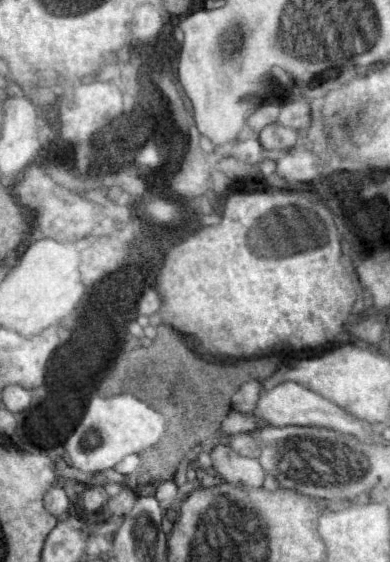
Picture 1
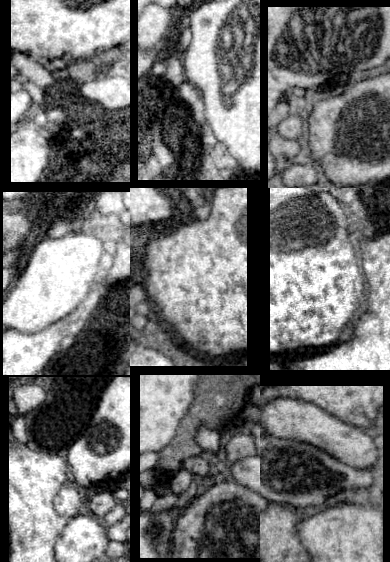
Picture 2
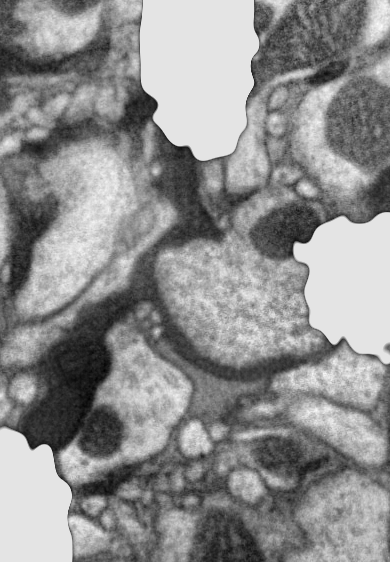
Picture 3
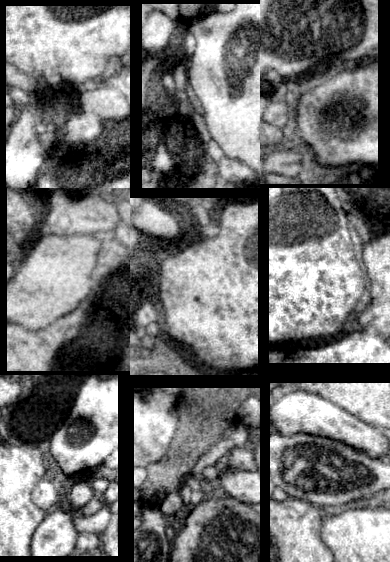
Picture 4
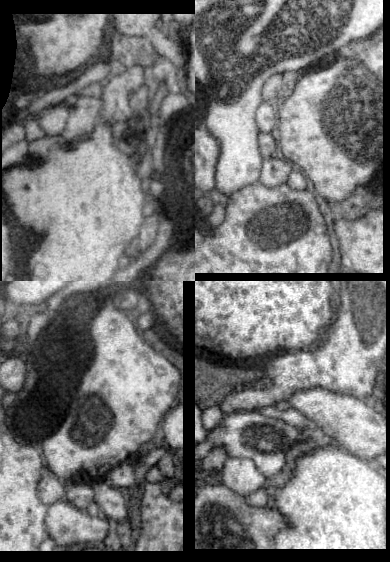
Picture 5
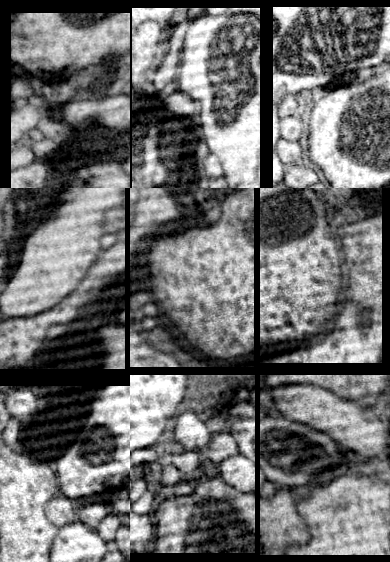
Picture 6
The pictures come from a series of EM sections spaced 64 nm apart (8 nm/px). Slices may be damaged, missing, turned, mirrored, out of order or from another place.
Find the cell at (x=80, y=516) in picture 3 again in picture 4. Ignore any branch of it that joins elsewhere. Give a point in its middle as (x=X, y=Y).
(x=55, y=538)

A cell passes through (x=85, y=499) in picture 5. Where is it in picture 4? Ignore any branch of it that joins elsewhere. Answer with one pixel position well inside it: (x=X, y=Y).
(x=80, y=495)

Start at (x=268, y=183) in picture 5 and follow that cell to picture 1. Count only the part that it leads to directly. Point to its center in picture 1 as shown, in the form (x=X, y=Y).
(x=298, y=167)

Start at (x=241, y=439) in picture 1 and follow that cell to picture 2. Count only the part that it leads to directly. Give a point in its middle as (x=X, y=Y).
(x=242, y=445)

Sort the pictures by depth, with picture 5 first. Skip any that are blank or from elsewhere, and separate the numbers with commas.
5, 3, 6, 2, 4, 1

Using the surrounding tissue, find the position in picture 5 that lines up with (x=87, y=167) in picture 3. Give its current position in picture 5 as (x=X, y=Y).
(x=88, y=181)

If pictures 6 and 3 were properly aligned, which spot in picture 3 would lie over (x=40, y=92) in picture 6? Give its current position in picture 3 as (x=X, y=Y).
(x=29, y=80)

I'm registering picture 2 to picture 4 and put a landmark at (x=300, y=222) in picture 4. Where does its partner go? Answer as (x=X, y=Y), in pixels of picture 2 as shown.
(x=300, y=229)

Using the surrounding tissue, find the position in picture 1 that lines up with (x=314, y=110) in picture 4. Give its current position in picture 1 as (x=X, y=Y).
(x=327, y=114)

